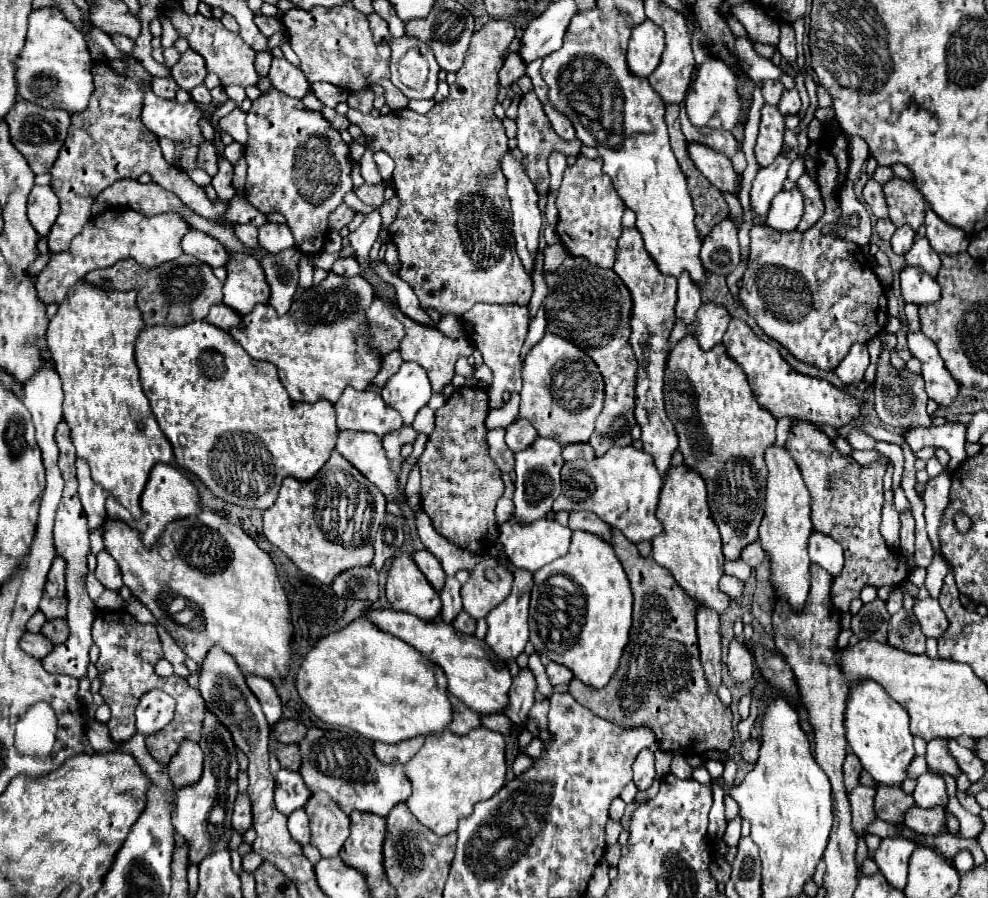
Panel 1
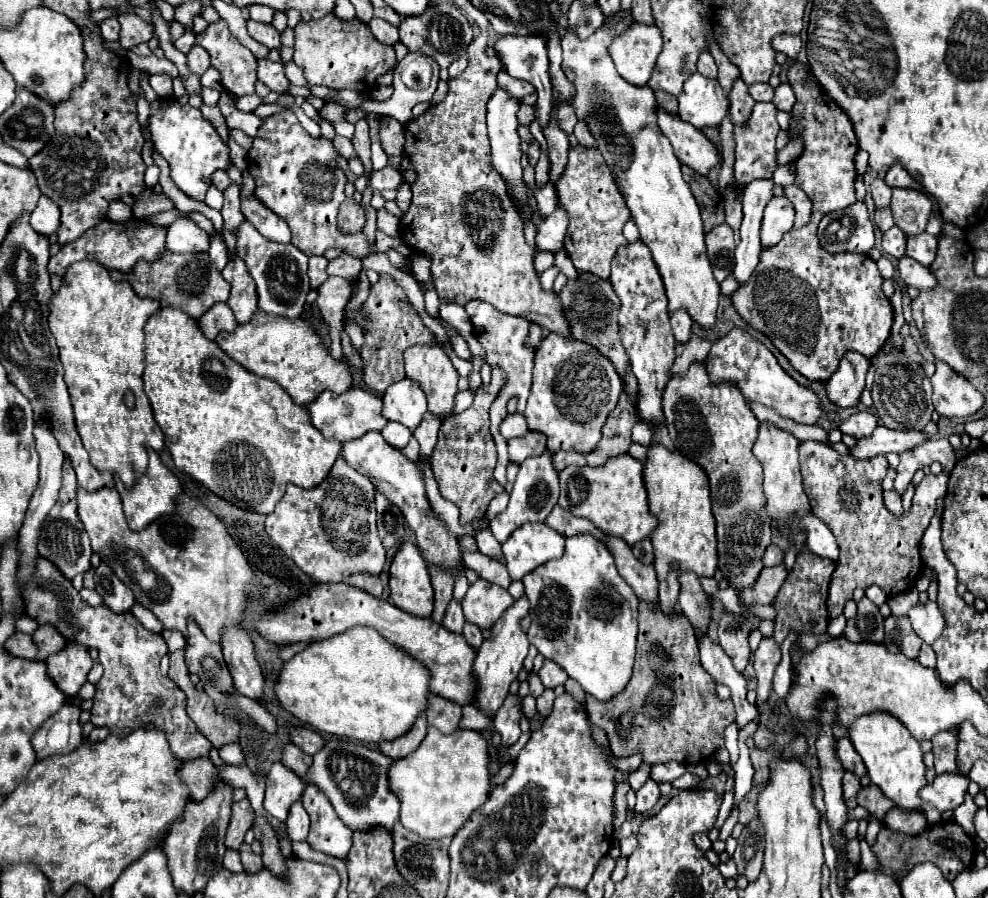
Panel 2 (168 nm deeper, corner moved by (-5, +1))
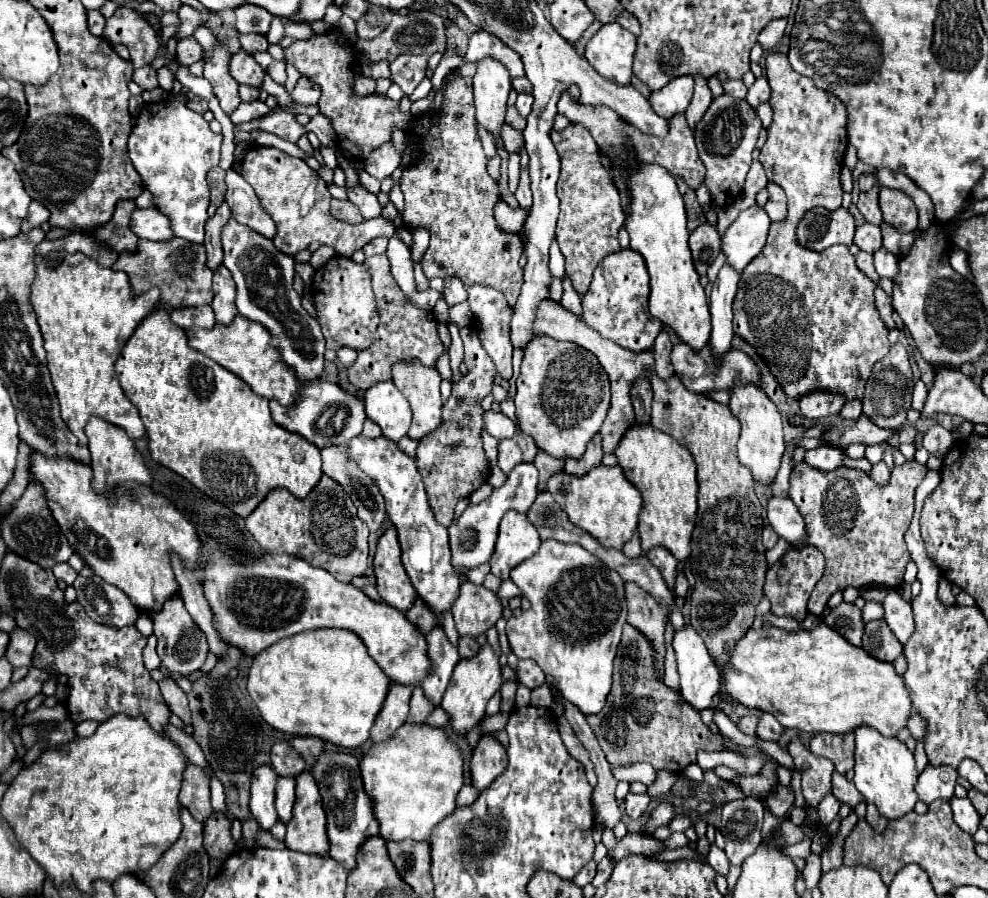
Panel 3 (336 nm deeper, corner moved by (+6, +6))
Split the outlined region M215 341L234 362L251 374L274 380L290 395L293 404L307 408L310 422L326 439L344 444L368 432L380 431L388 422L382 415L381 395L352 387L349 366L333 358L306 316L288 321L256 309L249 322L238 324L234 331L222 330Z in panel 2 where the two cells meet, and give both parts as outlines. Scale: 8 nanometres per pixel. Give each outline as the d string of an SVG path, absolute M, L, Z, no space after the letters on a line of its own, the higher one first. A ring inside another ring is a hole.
M256 309L249 322L238 324L234 331L222 330L215 341L229 358L251 374L274 380L297 406L307 406L325 390L340 394L353 386L349 366L333 358L306 316L288 321Z
M351 387L348 390L335 394L325 390L315 401L310 402L305 408L314 427L326 439L335 439L344 444L349 440L358 439L364 434L384 429L388 420L382 415L383 400L381 395L368 389Z

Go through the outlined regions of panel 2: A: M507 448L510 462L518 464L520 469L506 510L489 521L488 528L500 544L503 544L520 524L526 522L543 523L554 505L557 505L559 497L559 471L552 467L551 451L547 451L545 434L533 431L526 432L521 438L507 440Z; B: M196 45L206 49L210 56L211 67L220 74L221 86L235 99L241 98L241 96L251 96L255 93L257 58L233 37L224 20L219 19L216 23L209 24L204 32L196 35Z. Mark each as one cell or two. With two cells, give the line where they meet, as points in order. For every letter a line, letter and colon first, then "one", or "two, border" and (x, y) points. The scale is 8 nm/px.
A: two, border (546, 451), (539, 455), (530, 456), (518, 464)
B: one

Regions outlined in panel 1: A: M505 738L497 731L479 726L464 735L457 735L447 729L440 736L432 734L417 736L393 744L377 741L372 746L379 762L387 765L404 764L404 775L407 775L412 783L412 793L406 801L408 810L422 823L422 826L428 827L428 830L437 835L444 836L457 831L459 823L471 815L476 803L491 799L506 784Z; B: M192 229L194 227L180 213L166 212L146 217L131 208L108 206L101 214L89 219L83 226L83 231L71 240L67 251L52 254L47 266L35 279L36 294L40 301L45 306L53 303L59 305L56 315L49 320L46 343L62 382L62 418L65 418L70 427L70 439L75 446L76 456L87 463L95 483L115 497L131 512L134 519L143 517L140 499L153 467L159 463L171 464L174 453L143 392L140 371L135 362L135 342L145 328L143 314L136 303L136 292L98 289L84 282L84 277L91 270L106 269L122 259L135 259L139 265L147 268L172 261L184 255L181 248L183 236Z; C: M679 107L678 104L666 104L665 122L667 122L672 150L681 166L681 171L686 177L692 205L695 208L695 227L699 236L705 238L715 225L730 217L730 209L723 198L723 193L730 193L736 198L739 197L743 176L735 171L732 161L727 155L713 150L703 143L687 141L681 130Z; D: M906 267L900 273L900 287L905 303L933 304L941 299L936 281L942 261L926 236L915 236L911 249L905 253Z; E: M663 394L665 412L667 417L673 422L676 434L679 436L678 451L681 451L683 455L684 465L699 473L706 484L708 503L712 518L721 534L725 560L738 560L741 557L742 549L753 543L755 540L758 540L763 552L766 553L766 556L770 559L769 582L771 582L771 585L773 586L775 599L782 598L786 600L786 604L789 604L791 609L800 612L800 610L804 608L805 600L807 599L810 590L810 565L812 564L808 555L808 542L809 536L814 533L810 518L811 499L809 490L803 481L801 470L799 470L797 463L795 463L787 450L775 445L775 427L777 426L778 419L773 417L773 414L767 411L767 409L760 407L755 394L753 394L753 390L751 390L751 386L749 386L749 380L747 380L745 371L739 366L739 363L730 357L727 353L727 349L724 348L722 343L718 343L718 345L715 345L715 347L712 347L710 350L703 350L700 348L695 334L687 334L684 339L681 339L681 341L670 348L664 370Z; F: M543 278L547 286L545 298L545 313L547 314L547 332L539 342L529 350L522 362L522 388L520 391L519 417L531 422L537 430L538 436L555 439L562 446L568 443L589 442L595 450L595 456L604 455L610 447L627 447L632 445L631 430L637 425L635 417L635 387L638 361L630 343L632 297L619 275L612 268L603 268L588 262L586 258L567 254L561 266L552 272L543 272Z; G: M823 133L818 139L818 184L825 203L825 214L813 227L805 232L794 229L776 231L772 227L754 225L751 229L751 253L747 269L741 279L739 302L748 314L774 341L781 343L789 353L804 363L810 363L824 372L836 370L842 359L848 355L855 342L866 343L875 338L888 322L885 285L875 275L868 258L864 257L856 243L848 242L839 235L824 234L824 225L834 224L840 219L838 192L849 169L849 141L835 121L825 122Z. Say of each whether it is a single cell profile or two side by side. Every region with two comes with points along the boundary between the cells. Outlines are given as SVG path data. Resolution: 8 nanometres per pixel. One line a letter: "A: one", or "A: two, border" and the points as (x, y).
A: two, border (425, 736), (417, 752), (404, 764)
B: two, border (83, 282), (77, 282), (68, 291), (59, 305)
C: two, border (688, 142), (687, 149), (694, 166), (722, 193)
D: two, border (907, 266), (917, 266), (935, 278)
E: two, border (774, 444), (763, 452), (767, 476), (763, 500), (764, 510), (757, 529), (758, 539)
F: two, border (547, 332), (559, 334), (574, 343), (592, 360), (602, 377), (603, 406), (588, 441)
G: one

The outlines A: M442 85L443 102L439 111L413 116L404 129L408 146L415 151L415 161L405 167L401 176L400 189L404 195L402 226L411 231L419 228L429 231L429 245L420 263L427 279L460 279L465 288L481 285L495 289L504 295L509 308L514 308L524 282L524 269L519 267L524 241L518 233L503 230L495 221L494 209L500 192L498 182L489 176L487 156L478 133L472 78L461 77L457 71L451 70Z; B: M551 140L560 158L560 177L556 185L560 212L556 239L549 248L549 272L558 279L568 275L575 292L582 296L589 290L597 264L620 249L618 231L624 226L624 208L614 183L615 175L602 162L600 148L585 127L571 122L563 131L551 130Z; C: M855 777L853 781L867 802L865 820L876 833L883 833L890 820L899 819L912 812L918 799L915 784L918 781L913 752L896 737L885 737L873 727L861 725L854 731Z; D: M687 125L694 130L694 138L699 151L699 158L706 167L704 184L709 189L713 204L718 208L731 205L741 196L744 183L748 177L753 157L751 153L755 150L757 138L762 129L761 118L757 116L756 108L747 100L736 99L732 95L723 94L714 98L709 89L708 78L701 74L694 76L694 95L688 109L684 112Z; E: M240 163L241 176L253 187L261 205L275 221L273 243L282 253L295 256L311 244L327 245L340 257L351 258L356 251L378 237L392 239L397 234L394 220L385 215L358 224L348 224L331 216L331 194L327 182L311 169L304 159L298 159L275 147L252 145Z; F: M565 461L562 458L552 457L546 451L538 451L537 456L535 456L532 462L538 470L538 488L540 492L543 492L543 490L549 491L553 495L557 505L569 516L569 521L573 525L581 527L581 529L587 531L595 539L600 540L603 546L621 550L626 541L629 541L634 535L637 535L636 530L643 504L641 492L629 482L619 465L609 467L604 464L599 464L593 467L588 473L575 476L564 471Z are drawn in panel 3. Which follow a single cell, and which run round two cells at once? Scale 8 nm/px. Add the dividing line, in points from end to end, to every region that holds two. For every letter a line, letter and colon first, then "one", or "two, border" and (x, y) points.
A: one
B: two, border (556, 239), (558, 248), (564, 257), (564, 271), (566, 274)
C: two, border (867, 804), (871, 802), (883, 816), (890, 819)
D: two, border (714, 98), (704, 114), (694, 130)
E: one
F: two, border (563, 470), (555, 471), (546, 480), (546, 489)

